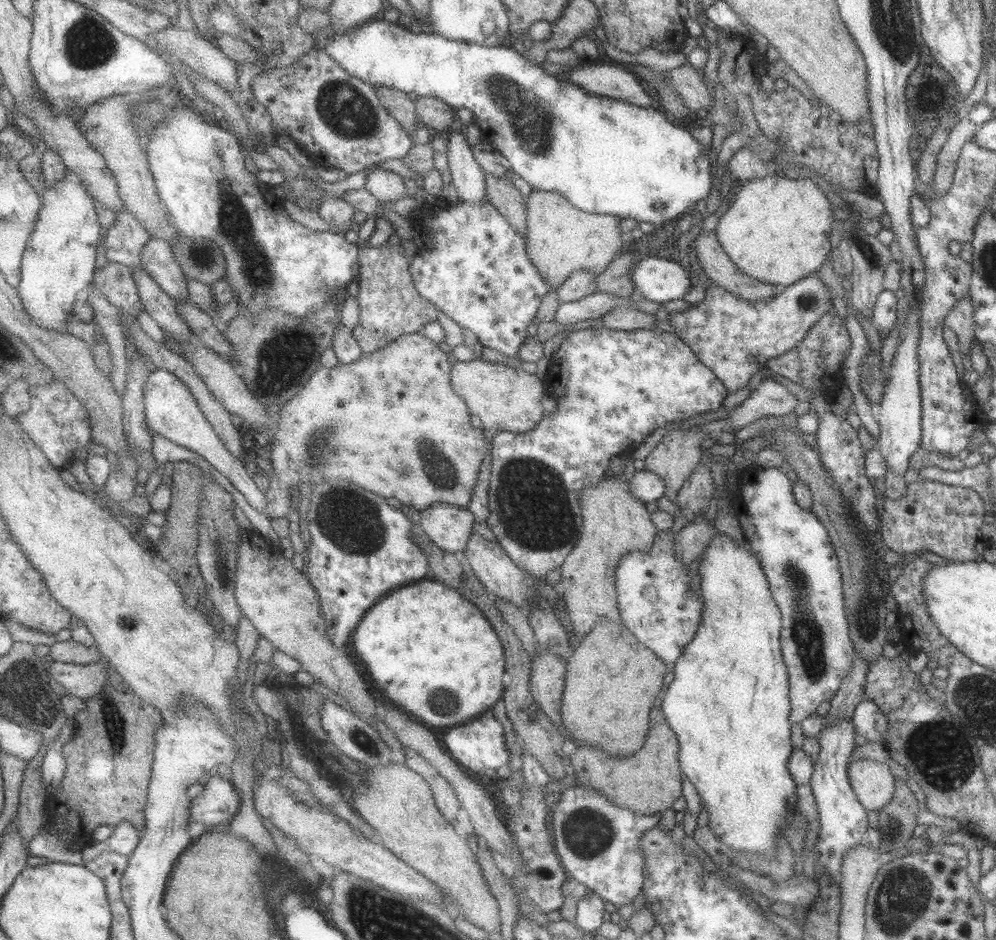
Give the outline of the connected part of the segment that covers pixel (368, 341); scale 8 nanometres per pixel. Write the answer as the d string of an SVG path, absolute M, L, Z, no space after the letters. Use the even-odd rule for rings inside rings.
M397 239L379 248L362 248L360 260L362 289L358 298L362 306L362 322L354 329L354 334L365 352L380 352L402 336L420 333L424 325L438 321L442 312L418 291L412 273L413 257L404 254Z

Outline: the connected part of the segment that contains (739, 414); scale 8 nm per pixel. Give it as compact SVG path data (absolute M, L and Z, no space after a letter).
M773 378L764 379L754 393L730 412L726 423L739 431L763 417L789 415L795 413L800 399Z

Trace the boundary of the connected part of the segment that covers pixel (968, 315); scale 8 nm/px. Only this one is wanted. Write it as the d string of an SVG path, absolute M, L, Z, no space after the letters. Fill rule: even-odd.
M962 299L956 307L945 317L944 325L951 328L958 336L960 353L970 356L970 345L976 342L974 332L974 306L971 299Z

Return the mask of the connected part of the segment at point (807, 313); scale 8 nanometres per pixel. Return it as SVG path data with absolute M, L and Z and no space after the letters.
M820 277L798 280L768 302L748 302L715 283L705 286L706 298L690 303L684 312L670 314L674 335L705 364L728 392L738 392L749 384L750 378L767 368L767 362L794 349L806 338L812 325L832 310L835 294Z

